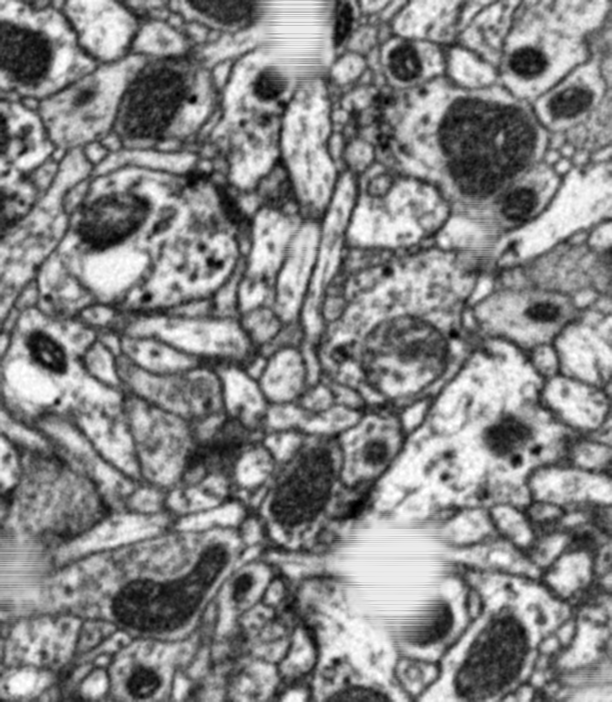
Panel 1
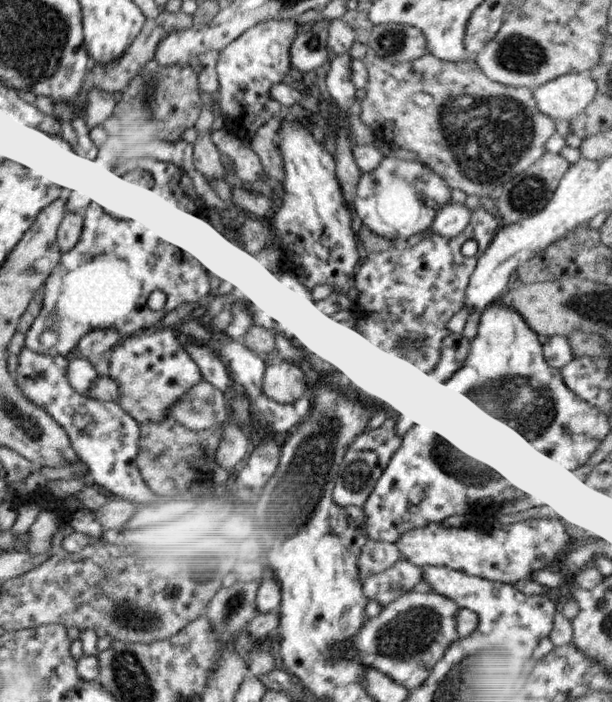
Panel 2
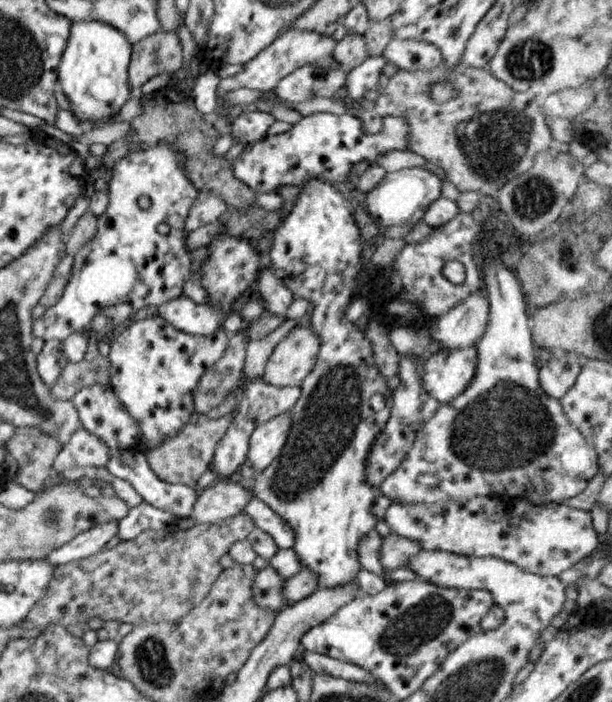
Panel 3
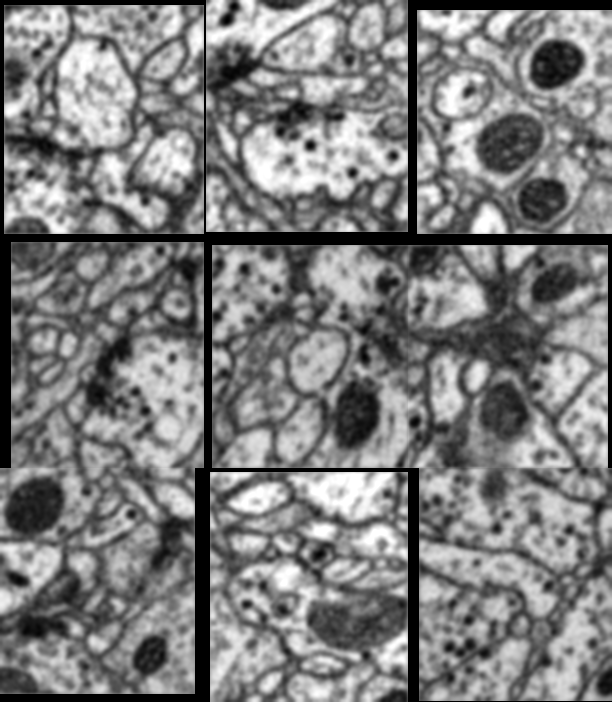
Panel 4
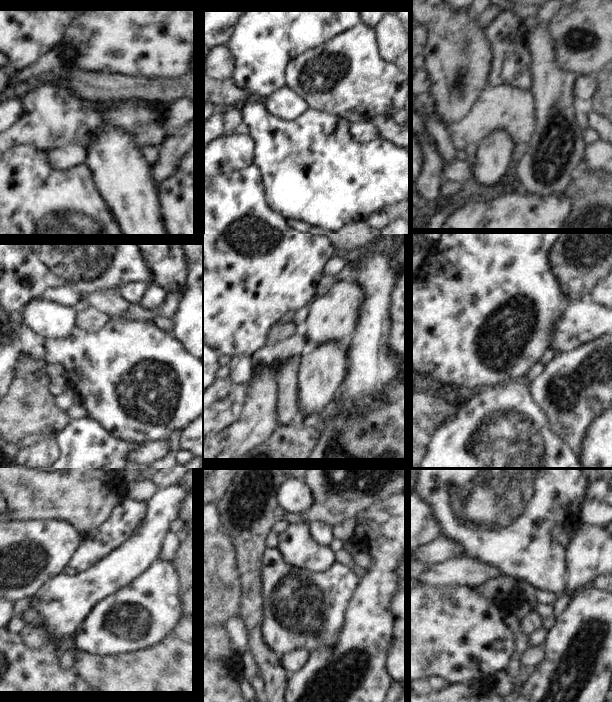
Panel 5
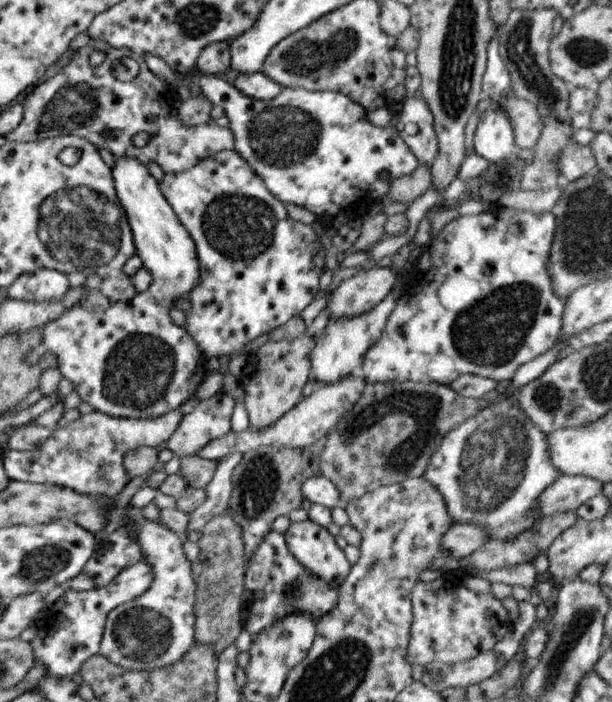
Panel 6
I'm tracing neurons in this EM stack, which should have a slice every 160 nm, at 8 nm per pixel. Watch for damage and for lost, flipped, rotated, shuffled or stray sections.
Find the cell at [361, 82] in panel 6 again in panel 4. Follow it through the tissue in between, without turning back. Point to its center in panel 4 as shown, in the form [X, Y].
[320, 46]

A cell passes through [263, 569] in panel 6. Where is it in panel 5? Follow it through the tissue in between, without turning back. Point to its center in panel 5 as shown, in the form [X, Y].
[297, 608]

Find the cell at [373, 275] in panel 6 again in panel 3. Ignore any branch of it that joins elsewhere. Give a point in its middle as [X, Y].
[295, 356]

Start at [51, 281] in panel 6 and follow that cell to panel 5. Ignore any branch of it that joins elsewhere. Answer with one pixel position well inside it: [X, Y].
[49, 319]

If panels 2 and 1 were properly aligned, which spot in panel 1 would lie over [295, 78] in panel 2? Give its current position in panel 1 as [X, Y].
[309, 93]

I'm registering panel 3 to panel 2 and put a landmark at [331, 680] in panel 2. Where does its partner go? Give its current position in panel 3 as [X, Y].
[337, 669]

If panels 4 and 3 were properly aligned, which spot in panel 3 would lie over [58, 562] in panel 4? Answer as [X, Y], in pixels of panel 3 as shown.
[72, 574]

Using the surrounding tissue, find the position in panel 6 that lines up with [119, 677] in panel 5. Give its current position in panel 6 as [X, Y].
[136, 683]

